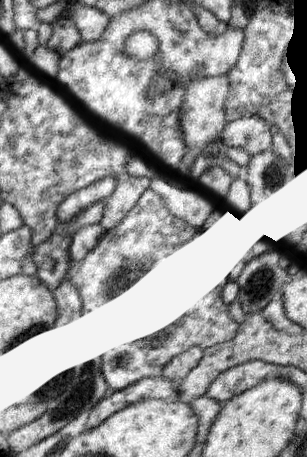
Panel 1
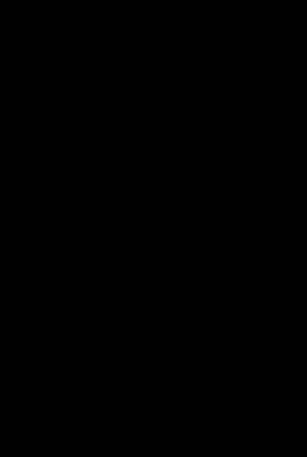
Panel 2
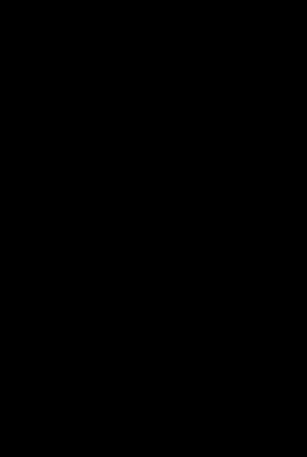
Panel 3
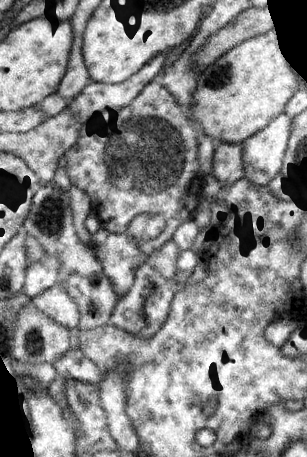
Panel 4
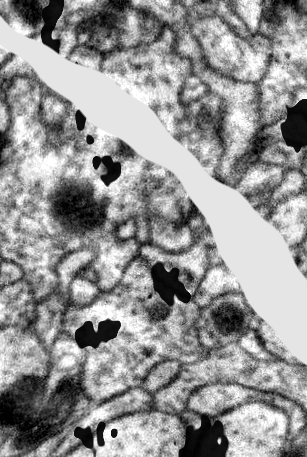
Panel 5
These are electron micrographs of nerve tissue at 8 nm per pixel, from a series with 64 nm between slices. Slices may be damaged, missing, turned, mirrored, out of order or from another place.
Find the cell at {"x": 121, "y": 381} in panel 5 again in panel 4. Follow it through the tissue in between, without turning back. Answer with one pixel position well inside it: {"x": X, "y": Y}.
{"x": 143, "y": 161}

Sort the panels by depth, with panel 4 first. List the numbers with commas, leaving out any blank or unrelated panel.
4, 1, 5

